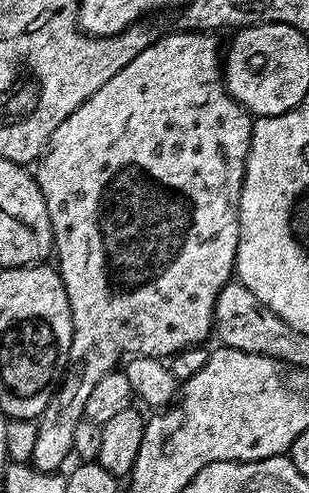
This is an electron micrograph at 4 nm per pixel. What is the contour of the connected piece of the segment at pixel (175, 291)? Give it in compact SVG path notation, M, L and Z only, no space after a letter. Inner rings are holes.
M213 32L172 33L162 33L157 41L143 48L139 56L135 56L135 60L131 60L131 64L127 64L123 72L115 72L115 76L111 76L111 80L107 80L107 84L103 84L99 92L79 104L79 108L75 108L75 112L71 112L71 116L67 116L67 120L63 120L63 124L55 128L51 140L45 146L44 154L35 166L35 177L43 192L43 200L47 204L47 212L53 225L55 258L57 254L61 261L59 273L73 313L73 339L69 364L63 371L65 379L61 382L61 391L58 394L56 391L50 397L47 408L37 422L39 437L35 440L31 463L35 470L57 472L62 469L60 466L64 464L65 457L73 454L75 428L85 418L85 405L91 397L91 391L103 376L114 373L126 356L168 360L188 346L202 345L206 341L204 338L214 333L213 313L219 292L235 274L239 248L239 196L245 179L254 119L225 89L223 46L222 43L221 46L217 43L218 35Z

